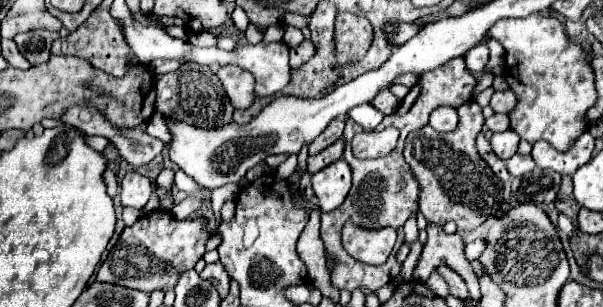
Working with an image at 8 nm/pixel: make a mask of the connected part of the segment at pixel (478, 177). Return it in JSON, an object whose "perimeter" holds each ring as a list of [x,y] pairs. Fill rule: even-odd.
{"perimeter":[[[468,101],[456,111],[460,123],[452,133],[438,133],[432,127],[412,131],[410,147],[404,147],[404,159],[420,185],[420,211],[424,217],[440,227],[448,221],[456,221],[458,231],[466,231],[498,215],[504,195],[500,179],[488,171],[488,165],[484,165],[484,159],[476,151],[476,135],[484,123],[480,105]]]}

